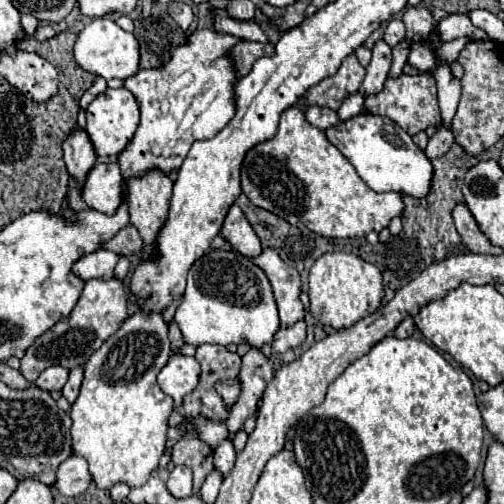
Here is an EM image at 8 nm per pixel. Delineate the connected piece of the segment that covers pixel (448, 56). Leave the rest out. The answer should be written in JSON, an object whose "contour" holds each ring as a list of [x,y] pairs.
{"contour":[[[460,37],[460,39],[454,39],[454,41],[448,41],[444,45],[438,47],[438,59],[440,61],[446,61],[446,63],[454,63],[458,59],[458,53],[464,49],[464,45],[468,43],[470,39],[468,37]]]}

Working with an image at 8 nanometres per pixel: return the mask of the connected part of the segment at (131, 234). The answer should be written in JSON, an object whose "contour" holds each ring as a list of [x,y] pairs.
{"contour":[[[126,225],[112,239],[104,241],[100,247],[106,247],[118,255],[142,255],[142,237],[134,225]]]}

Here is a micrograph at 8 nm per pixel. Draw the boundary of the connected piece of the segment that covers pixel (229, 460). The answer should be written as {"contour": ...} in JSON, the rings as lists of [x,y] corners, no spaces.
{"contour":[[[226,439],[222,441],[216,449],[214,449],[214,469],[224,477],[228,477],[228,473],[232,471],[234,467],[234,459],[236,459],[236,453],[234,453],[234,447],[232,443]]]}

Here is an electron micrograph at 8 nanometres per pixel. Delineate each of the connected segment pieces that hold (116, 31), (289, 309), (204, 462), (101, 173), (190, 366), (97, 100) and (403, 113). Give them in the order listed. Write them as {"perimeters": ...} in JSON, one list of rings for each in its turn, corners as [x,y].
{"perimeters":[[[[100,17],[100,19],[92,19],[78,35],[76,43],[74,43],[74,59],[76,63],[84,69],[90,71],[94,75],[108,79],[128,79],[132,75],[138,73],[138,41],[132,33],[126,33],[124,29],[120,29],[112,19],[108,17]]],[[[264,249],[262,255],[252,259],[268,275],[274,299],[280,313],[280,327],[292,327],[296,321],[304,319],[304,305],[300,301],[300,275],[294,267],[286,265],[274,249]]],[[[190,429],[174,447],[172,447],[172,463],[186,465],[194,473],[194,493],[198,495],[206,475],[212,471],[212,449],[196,437],[196,431]]],[[[96,163],[88,173],[82,199],[90,209],[112,215],[124,201],[124,179],[118,163]]],[[[172,355],[168,363],[158,373],[160,389],[174,399],[174,409],[178,411],[186,393],[190,393],[198,385],[200,365],[194,357]]],[[[106,89],[104,93],[100,93],[100,97],[94,97],[94,101],[88,105],[86,109],[86,133],[94,145],[94,151],[98,157],[108,157],[108,155],[118,155],[126,149],[126,145],[132,141],[138,121],[140,121],[140,111],[138,111],[138,103],[134,99],[134,95],[126,89]]],[[[402,73],[398,77],[388,77],[380,93],[366,97],[364,109],[372,115],[390,117],[408,135],[416,135],[418,131],[424,131],[430,125],[434,127],[440,125],[440,111],[438,111],[438,101],[436,101],[436,81],[432,73],[420,73],[420,75]]]]}

